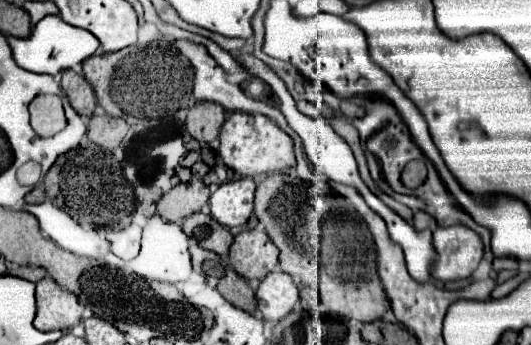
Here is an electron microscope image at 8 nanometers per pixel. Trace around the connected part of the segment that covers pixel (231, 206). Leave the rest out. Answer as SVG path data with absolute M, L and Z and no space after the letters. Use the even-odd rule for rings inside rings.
M249 177L223 183L209 197L211 217L229 229L243 227L253 213L253 197L255 197L255 183Z

